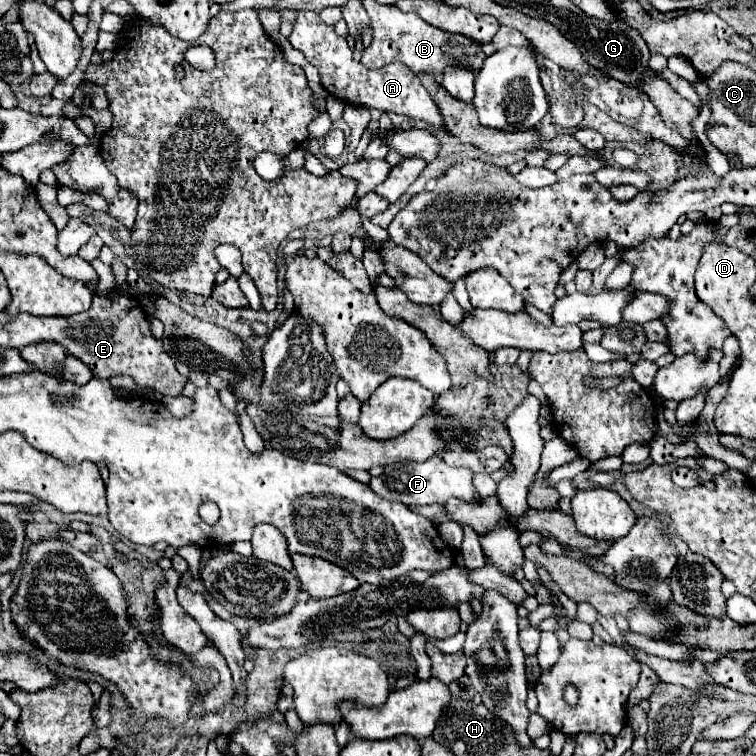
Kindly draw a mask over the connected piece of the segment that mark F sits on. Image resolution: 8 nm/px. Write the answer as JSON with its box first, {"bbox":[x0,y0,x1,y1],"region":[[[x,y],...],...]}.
{"bbox":[369,455,479,505],"region":[[[439,455],[429,457],[423,463],[393,463],[385,467],[379,477],[371,477],[369,487],[387,501],[399,501],[405,505],[433,505],[447,501],[449,497],[459,497],[465,501],[479,499],[477,491],[471,485],[473,471],[469,467],[449,467],[441,461]]]}

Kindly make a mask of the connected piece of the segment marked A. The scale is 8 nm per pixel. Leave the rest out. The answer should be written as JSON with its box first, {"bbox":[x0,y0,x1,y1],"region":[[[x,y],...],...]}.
{"bbox":[289,11,445,129],"region":[[[297,11],[297,19],[293,23],[293,33],[289,35],[289,43],[295,49],[299,49],[311,65],[315,65],[319,69],[321,85],[329,95],[333,95],[345,103],[375,107],[375,109],[387,111],[387,113],[393,111],[393,113],[405,115],[409,119],[425,121],[431,127],[445,129],[445,125],[441,121],[441,113],[439,113],[435,101],[431,99],[431,95],[427,93],[427,89],[421,85],[417,73],[413,73],[407,65],[401,65],[401,63],[391,63],[391,65],[385,65],[375,71],[365,69],[363,63],[359,63],[351,57],[351,49],[347,45],[347,41],[343,37],[339,37],[333,31],[333,27],[325,25],[321,21],[319,13]]]}

